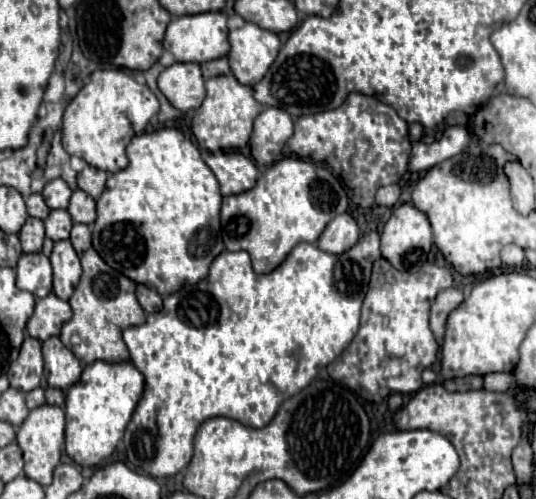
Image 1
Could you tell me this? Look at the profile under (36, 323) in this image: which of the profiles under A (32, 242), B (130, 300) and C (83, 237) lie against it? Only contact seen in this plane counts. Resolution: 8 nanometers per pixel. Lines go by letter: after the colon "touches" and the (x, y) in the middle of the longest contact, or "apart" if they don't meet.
A: apart
B: touches (70, 319)
C: apart

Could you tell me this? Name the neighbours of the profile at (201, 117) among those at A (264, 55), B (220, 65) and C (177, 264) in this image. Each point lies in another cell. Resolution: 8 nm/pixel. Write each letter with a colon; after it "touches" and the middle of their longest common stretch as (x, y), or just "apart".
A: touches (240, 81)
B: touches (217, 75)
C: touches (197, 145)

